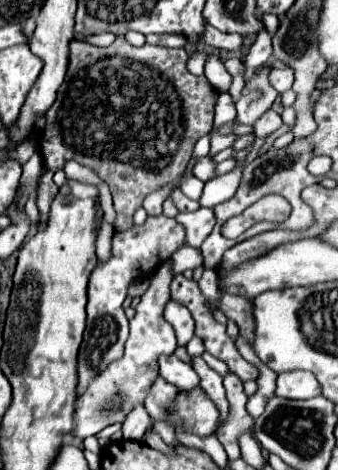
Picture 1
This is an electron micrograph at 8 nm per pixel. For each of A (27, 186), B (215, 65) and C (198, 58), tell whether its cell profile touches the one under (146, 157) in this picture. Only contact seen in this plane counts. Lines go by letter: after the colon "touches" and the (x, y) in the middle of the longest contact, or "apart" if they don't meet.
A: touches (41, 156)
B: touches (210, 84)
C: touches (189, 70)

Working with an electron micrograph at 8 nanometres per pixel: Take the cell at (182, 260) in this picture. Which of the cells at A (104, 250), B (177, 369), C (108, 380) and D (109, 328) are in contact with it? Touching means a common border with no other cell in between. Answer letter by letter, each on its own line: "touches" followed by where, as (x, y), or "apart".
A: apart
B: apart
C: touches (172, 266)
D: touches (176, 250)

